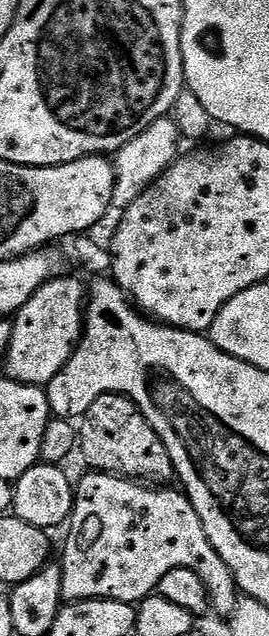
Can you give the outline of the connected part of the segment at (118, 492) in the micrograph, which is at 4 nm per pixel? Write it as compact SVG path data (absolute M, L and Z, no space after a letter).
M87 471L87 476L82 481L77 481L76 495L74 497L74 515L69 521L70 537L66 540L66 549L62 552L62 562L60 569L62 571L62 600L73 602L75 600L119 600L125 604L137 605L146 599L147 596L155 595L159 582L164 578L164 574L168 574L177 568L187 568L196 573L204 583L206 589L210 591L210 601L213 611L219 612L222 618L228 618L236 610L240 599L240 589L238 581L235 580L232 570L224 562L224 558L220 558L220 554L216 554L216 550L212 546L212 542L208 538L208 534L204 530L204 522L200 522L200 514L196 514L196 510L192 506L192 502L187 498L185 491L179 490L174 486L147 486L145 483L131 480L125 476L116 476L108 472Z

